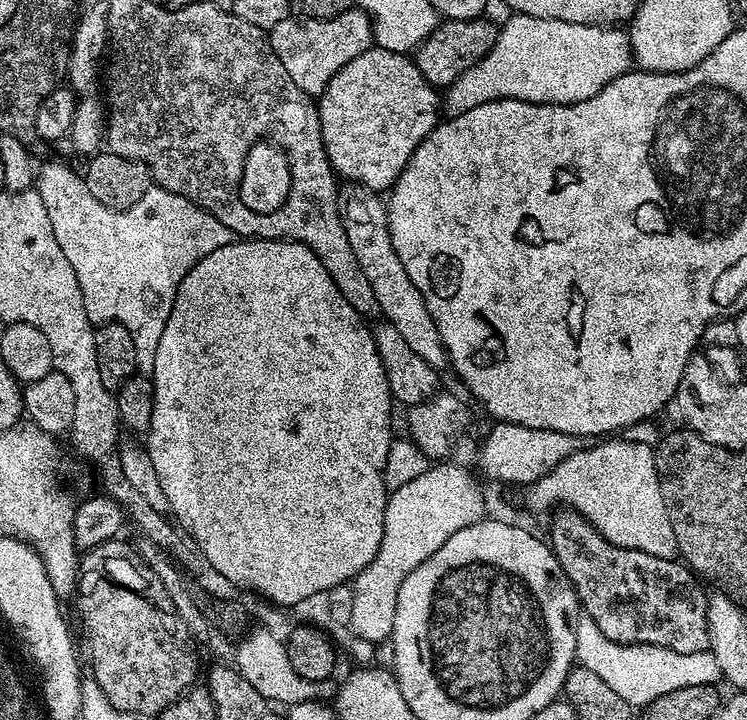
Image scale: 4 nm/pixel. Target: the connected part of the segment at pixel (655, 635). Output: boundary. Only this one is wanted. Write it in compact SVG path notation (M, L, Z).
M560 508L553 515L549 545L571 581L585 615L602 630L602 634L606 634L616 644L652 644L682 654L702 653L711 649L709 595L698 584L700 582L696 574L686 564L674 558L658 558L645 551L610 543L584 516L572 509Z

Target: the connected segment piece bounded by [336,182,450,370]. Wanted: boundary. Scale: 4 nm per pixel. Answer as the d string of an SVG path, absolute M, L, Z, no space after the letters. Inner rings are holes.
M344 182L336 193L338 210L346 230L346 238L350 238L350 246L354 249L354 258L358 258L358 266L362 266L362 274L370 281L374 289L374 298L378 298L380 316L406 338L410 350L422 358L430 367L443 370L449 367L448 351L444 349L442 338L438 334L438 326L434 326L434 318L430 318L430 310L426 310L426 302L410 282L410 274L406 274L406 266L402 266L402 258L394 250L394 242L390 238L388 210L385 201L371 188L360 184Z

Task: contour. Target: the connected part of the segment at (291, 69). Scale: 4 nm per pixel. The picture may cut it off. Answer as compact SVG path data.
M359 6L347 8L342 14L325 20L289 18L271 28L270 39L278 62L282 62L286 74L294 78L294 86L301 88L307 96L319 98L327 90L330 78L334 78L346 62L354 62L358 54L373 47L372 18Z

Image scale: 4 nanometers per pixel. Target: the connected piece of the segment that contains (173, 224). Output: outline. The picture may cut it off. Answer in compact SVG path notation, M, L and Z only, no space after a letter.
M56 160L39 165L34 187L50 214L54 238L58 238L58 246L62 246L62 254L66 254L66 262L70 262L72 267L82 311L93 325L114 323L126 326L126 330L130 330L130 338L134 338L139 371L151 374L158 338L162 338L162 330L166 330L166 318L170 318L182 278L186 278L186 274L190 274L192 267L202 262L206 254L214 254L218 246L232 243L234 233L222 226L222 222L218 222L218 218L214 218L214 214L205 208L199 208L194 202L155 186L148 188L146 194L142 194L142 198L138 198L138 202L134 202L134 206L125 212L110 210L110 206L102 206L102 202L98 202L98 198L86 190L79 175L64 176L64 168Z

